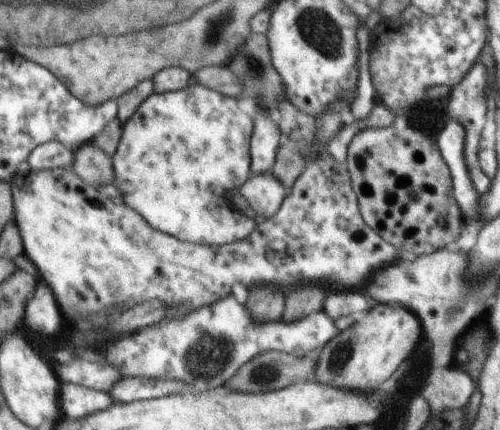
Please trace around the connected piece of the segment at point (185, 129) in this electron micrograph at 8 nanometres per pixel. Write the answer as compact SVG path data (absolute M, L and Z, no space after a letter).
M203 83L193 84L180 91L168 93L153 93L124 127L124 137L120 142L120 147L114 154L114 167L116 168L115 184L120 188L121 199L123 204L130 206L137 212L147 216L147 220L151 222L151 226L161 232L179 237L181 240L192 243L201 243L204 245L221 246L236 243L250 237L255 229L259 226L255 222L255 218L242 214L238 211L237 199L234 197L235 188L242 189L248 180L254 174L254 158L252 156L252 140L256 129L256 120L245 113L235 97L224 95L221 91L205 86Z

